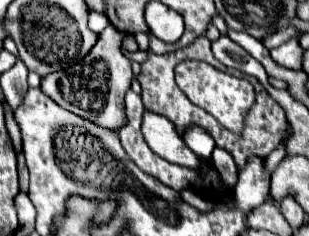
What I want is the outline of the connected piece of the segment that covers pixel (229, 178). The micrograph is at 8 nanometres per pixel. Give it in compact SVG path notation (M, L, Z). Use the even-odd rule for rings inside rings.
M220 148L214 150L214 154L212 154L212 166L218 170L222 182L228 188L234 188L234 184L238 180L238 168L236 168L232 156L226 150L220 150Z

